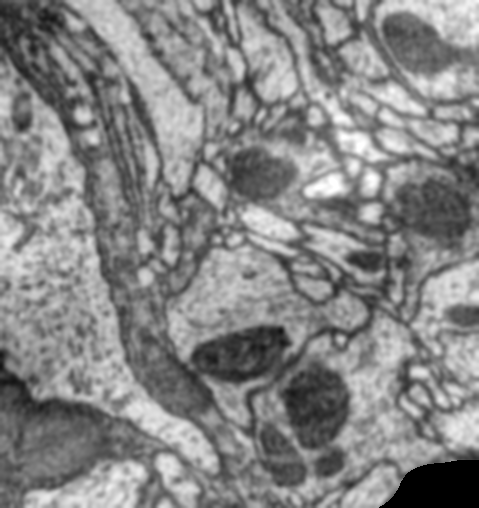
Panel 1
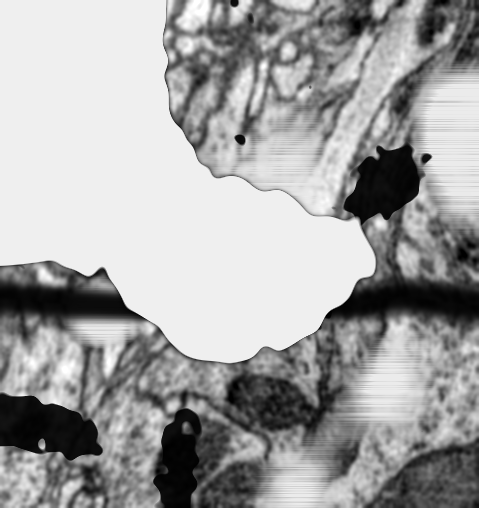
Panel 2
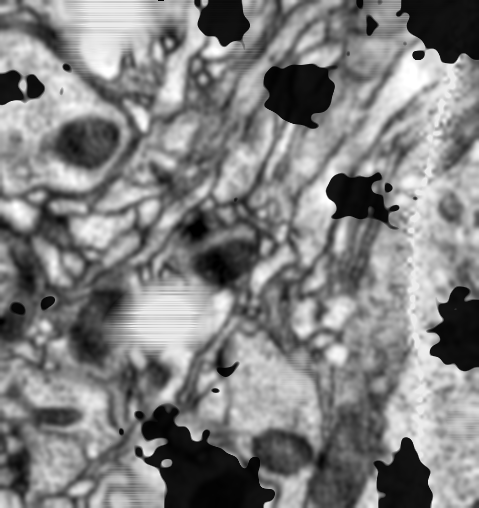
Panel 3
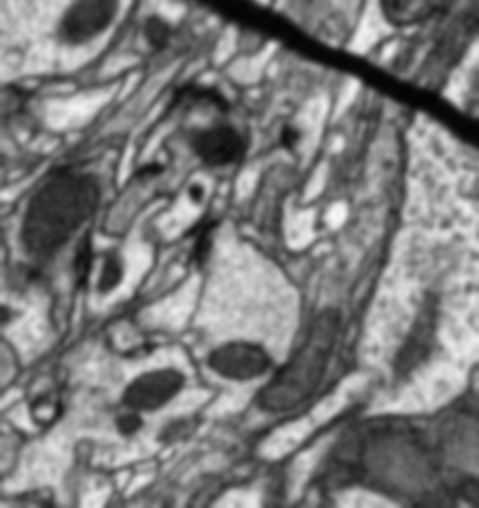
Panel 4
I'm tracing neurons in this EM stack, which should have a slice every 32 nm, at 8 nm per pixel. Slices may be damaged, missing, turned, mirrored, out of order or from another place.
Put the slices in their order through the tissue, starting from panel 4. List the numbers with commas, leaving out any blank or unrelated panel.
4, 3, 1, 2

